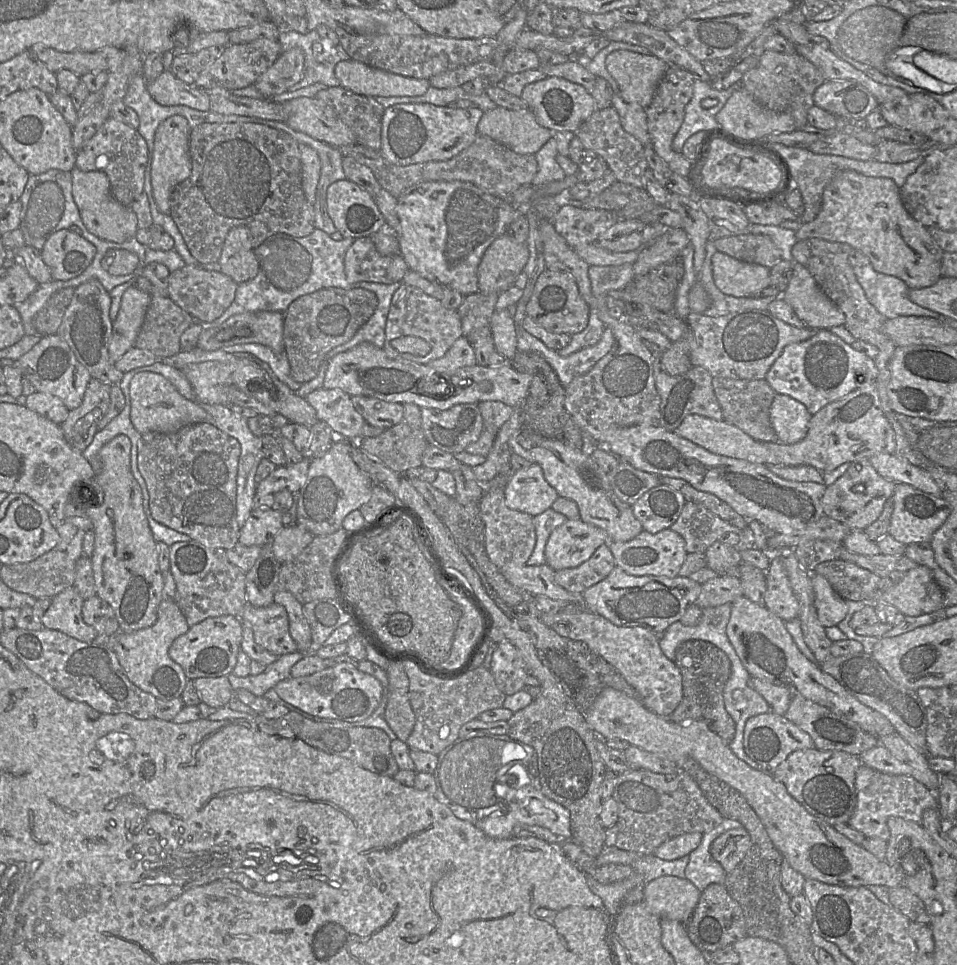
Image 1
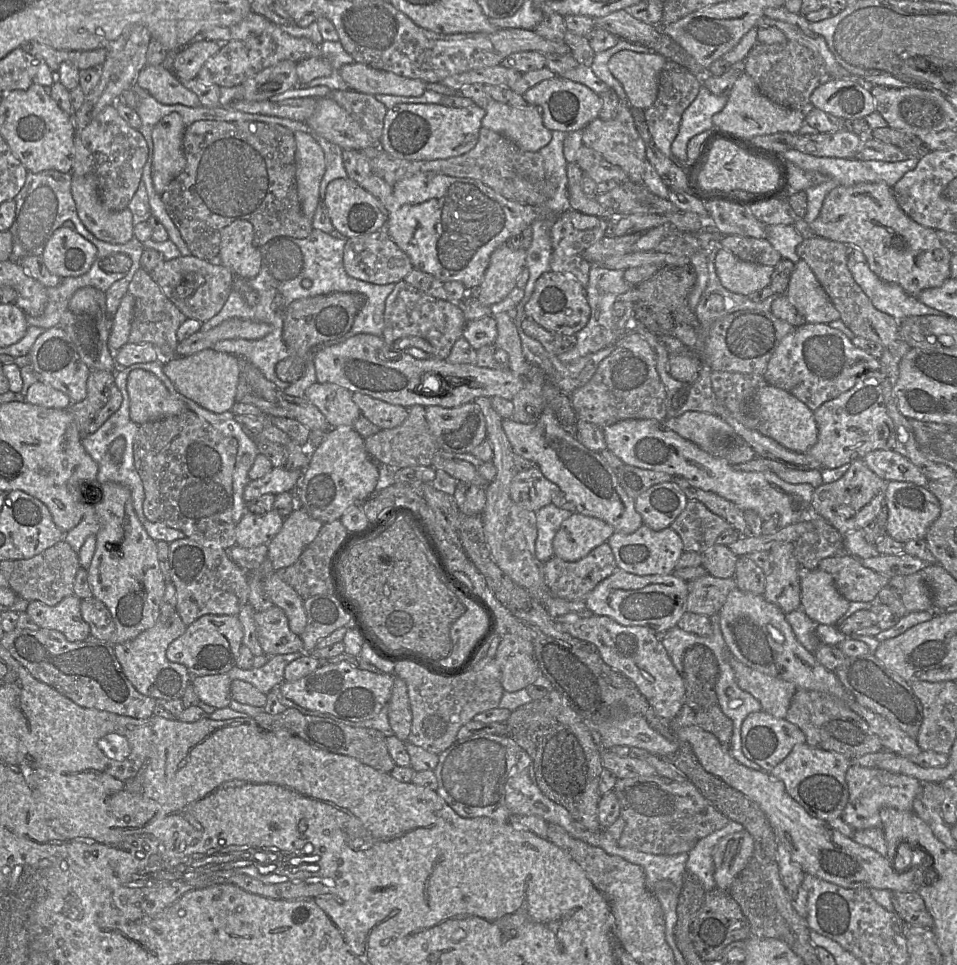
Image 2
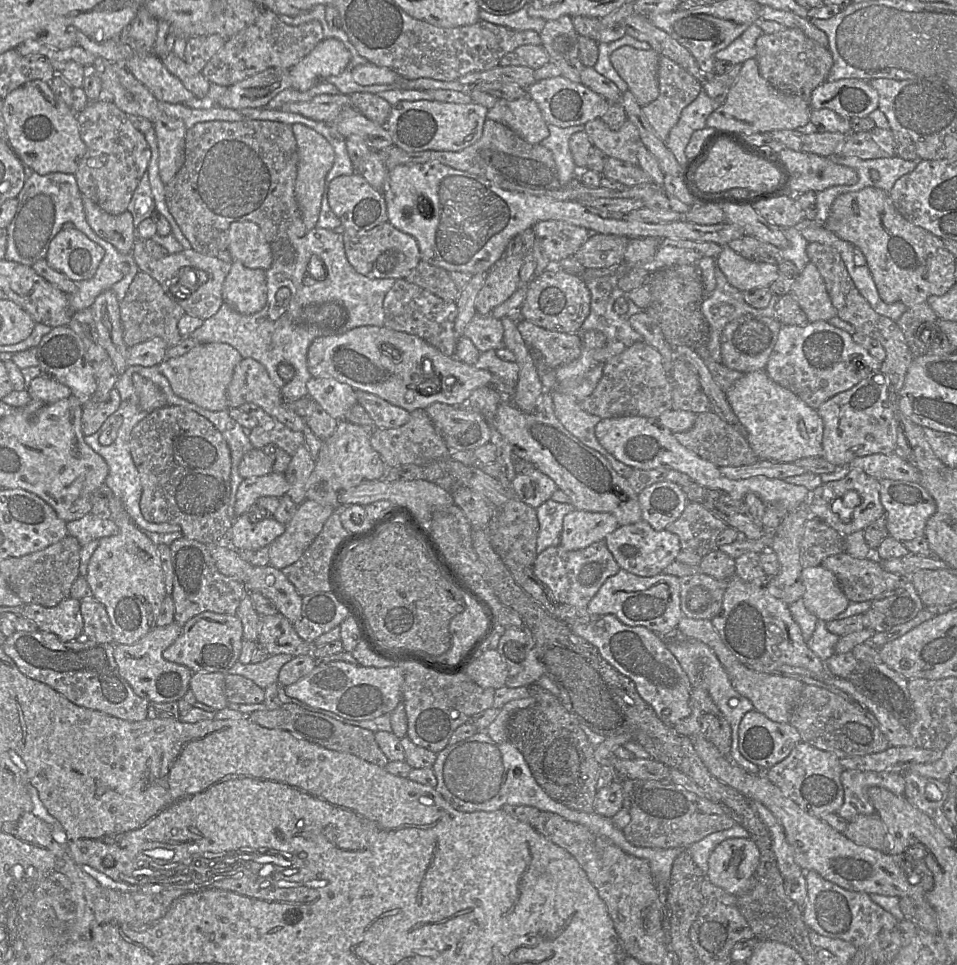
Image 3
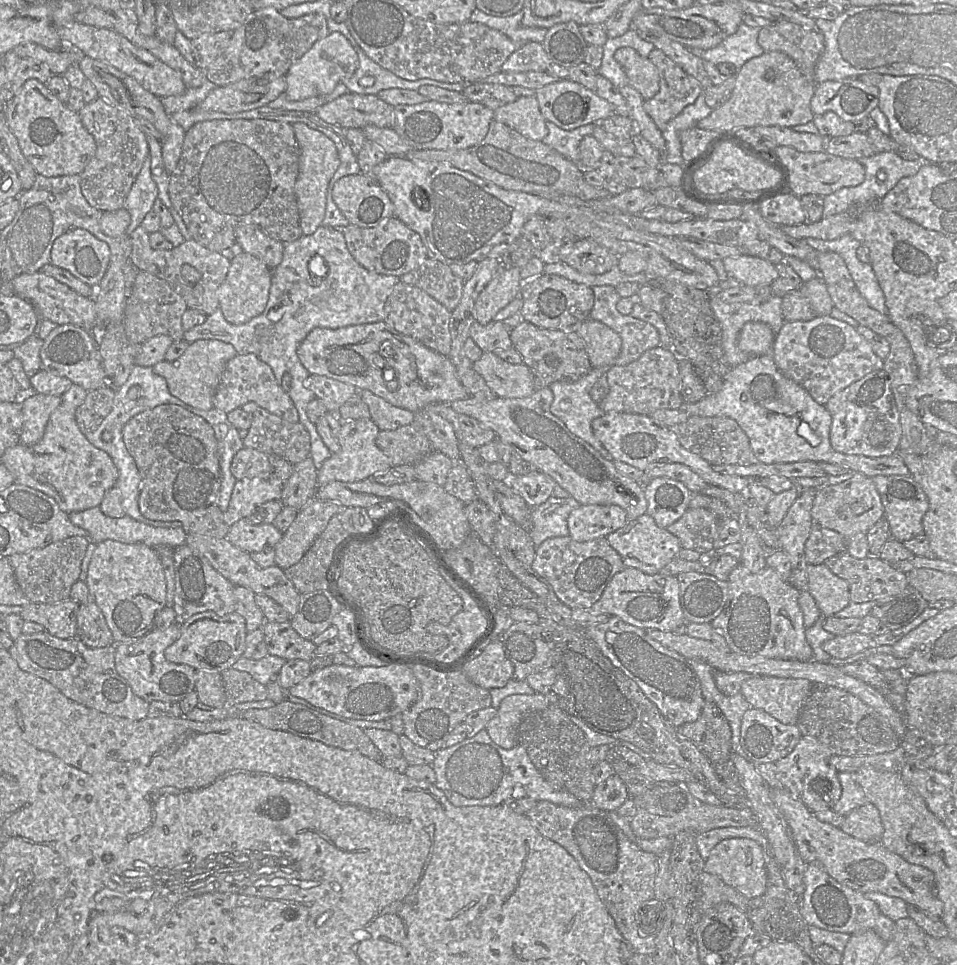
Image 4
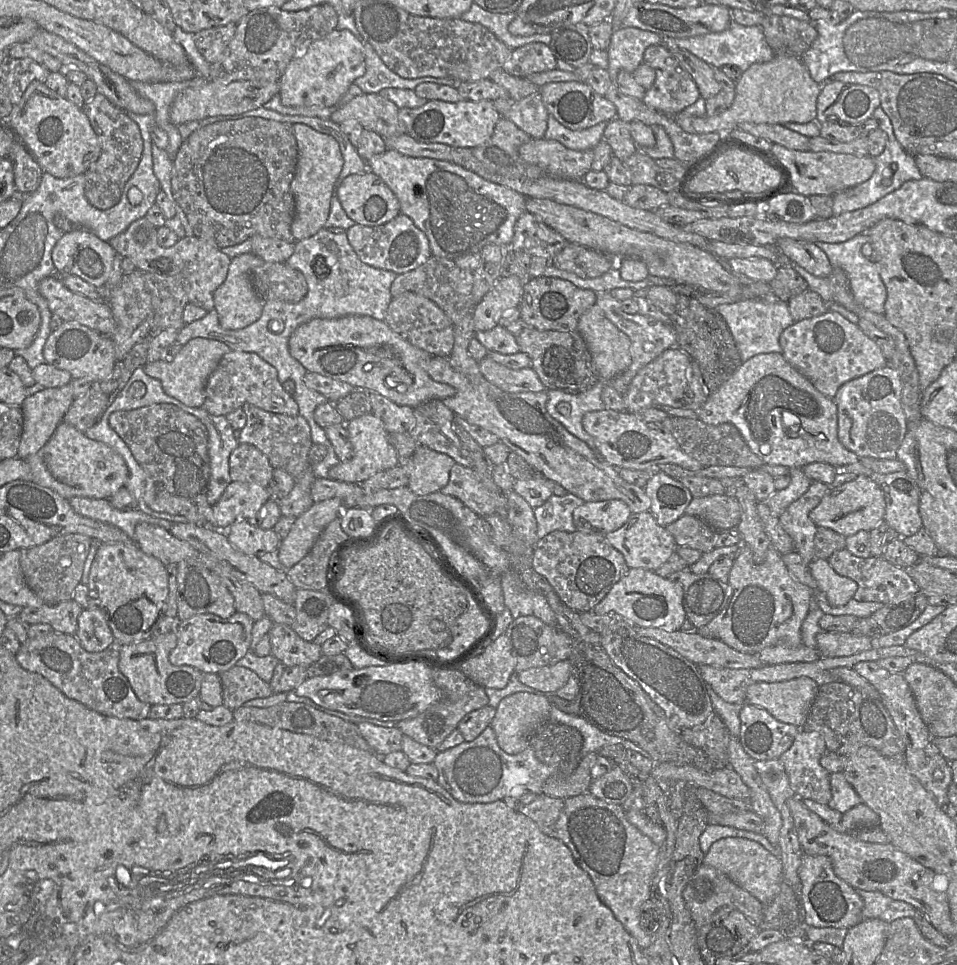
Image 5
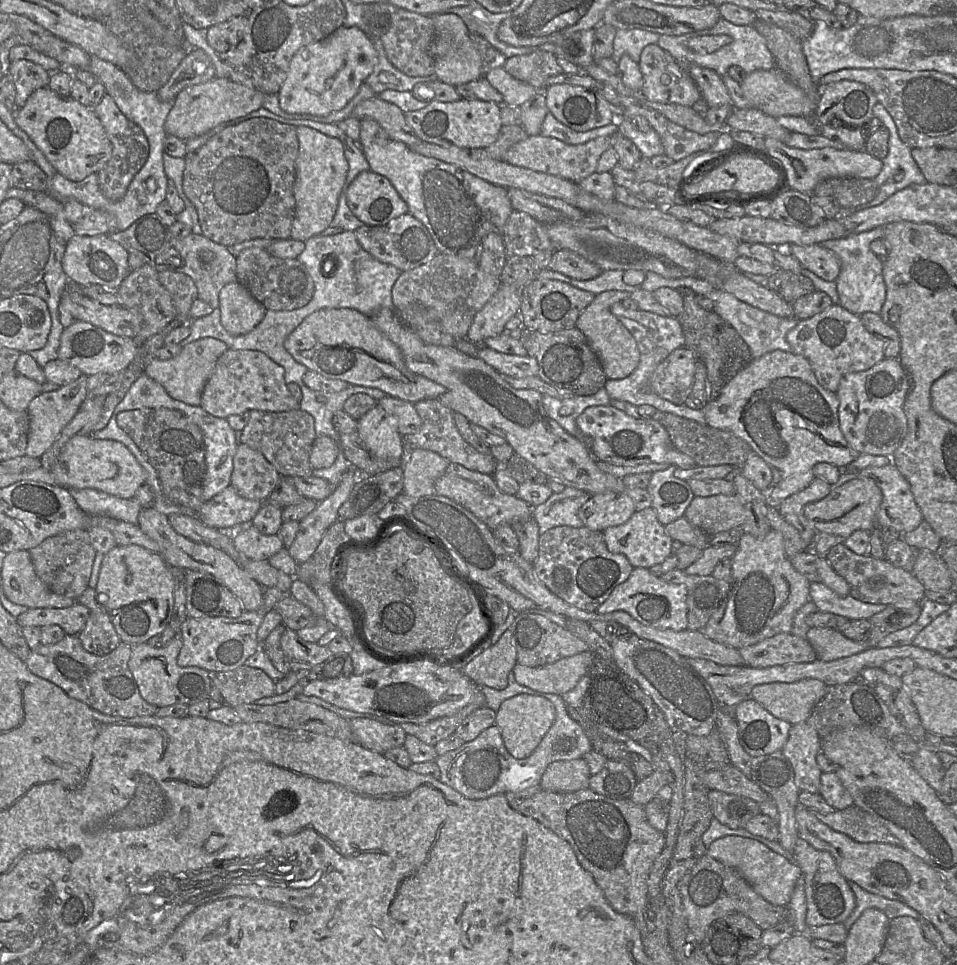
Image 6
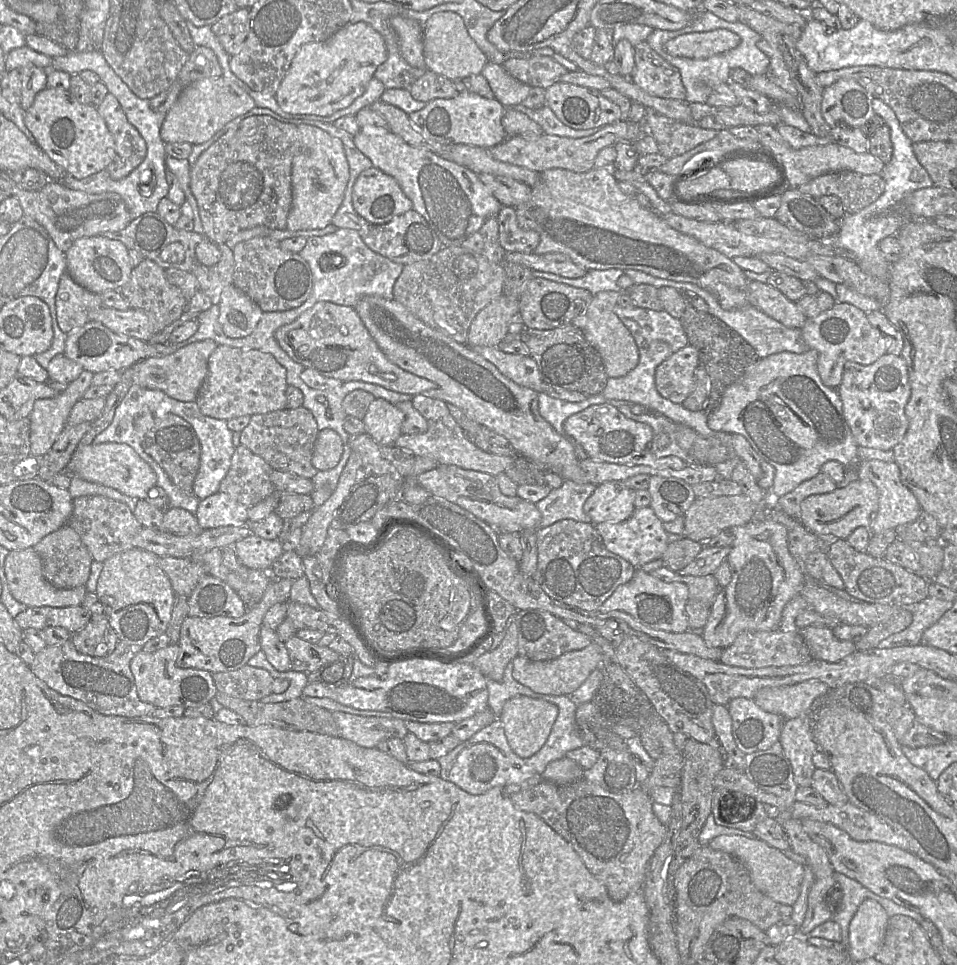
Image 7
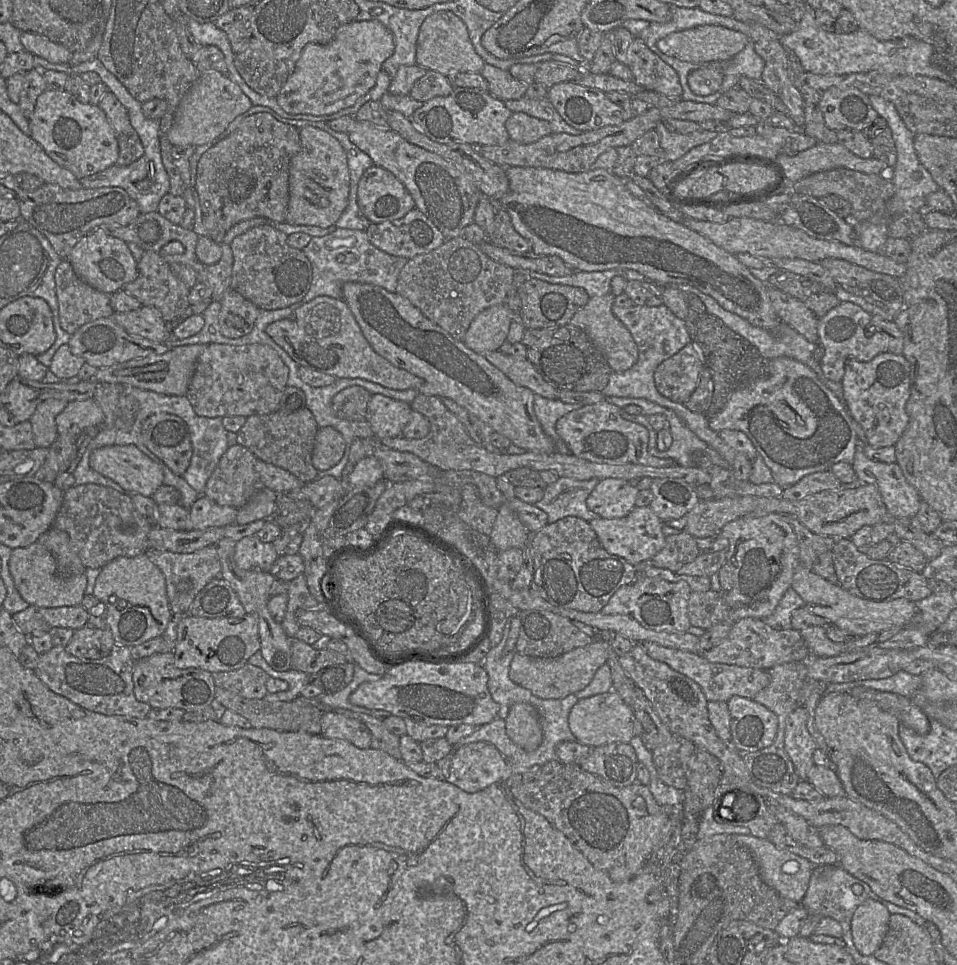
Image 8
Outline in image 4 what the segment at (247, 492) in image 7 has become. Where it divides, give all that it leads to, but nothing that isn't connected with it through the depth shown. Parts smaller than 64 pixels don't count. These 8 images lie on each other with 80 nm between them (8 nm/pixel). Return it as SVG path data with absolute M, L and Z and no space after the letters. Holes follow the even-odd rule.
M244 446L233 457L231 472L237 480L244 478L266 480L270 476L268 455Z

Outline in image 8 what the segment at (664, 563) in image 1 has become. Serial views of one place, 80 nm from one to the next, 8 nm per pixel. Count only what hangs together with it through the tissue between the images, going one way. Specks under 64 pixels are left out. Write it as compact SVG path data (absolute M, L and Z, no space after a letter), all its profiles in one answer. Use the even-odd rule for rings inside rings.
M649 506L637 507L622 518L597 518L589 521L602 547L610 554L620 556L633 566L651 560L665 545L665 534L662 531L663 521Z

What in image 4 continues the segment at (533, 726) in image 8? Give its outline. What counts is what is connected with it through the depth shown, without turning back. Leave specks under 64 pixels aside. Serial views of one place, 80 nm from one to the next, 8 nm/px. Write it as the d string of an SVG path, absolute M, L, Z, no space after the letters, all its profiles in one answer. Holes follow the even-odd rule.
M514 694L505 697L497 714L488 722L486 730L495 744L511 749L518 744L517 732L522 720L530 713L538 712L549 706L543 694Z

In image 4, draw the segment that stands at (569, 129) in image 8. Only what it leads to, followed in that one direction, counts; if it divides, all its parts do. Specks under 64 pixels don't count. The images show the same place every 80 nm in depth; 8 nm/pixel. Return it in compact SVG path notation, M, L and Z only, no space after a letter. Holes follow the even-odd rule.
M546 120L548 133L541 141L573 163L579 164L579 144L583 137L592 135L595 126L595 123L591 123L572 130L564 130Z

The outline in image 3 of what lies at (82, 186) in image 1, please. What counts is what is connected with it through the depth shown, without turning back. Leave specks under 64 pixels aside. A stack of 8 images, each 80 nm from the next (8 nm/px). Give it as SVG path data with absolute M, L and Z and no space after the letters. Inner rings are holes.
M82 196L82 201L86 220L94 232L122 254L131 253L138 237L131 212L109 214L86 196Z

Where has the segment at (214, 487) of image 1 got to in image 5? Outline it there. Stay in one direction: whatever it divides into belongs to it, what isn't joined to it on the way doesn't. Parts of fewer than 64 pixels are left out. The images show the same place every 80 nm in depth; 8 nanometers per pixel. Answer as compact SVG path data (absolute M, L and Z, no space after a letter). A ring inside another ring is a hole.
M155 404L113 412L109 423L145 472L143 501L149 508L183 516L188 523L200 527L216 529L212 506L207 500L210 480L208 431L198 418L172 404Z

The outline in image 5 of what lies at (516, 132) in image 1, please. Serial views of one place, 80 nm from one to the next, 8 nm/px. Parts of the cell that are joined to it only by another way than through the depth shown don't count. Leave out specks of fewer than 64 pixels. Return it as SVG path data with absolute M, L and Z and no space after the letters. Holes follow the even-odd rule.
M539 92L514 101L503 115L503 118L512 121L533 139L543 138L547 129L547 117L548 112Z

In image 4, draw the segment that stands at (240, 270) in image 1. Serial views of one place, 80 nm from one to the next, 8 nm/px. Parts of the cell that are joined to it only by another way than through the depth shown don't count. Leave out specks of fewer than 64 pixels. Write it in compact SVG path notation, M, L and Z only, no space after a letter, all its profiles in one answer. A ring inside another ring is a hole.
M239 226L235 232L236 243L243 250L260 259L268 268L276 268L283 259L284 244L263 234L257 226Z

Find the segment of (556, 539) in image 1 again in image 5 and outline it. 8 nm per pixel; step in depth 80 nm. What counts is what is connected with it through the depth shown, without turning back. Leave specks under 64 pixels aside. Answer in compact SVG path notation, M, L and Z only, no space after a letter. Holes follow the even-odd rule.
M618 499L584 502L573 511L576 531L607 534L622 527L631 515L628 505Z

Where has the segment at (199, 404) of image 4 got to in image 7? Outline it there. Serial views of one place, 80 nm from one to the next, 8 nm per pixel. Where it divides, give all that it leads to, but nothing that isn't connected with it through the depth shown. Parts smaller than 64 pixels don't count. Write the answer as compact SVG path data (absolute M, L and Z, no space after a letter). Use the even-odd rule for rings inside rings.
M213 340L191 343L164 357L141 360L133 368L133 383L147 389L157 389L182 402L195 402L208 373L208 360L218 344Z

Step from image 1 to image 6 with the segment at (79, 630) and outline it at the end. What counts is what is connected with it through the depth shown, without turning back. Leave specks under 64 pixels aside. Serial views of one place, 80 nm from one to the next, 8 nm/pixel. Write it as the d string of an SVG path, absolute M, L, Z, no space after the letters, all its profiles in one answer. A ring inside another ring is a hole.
M76 601L66 608L29 608L16 617L16 622L21 628L58 625L67 635L77 636L83 629L89 614L89 609Z

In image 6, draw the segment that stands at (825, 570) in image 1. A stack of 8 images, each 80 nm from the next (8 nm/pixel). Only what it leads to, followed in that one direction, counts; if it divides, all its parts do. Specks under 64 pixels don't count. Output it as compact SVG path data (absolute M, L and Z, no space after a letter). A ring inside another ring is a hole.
M843 541L834 545L825 558L833 570L847 581L849 594L854 599L884 606L900 602L921 603L925 599L924 586L911 572L894 566L884 558L878 559L869 554L858 555L847 548Z

